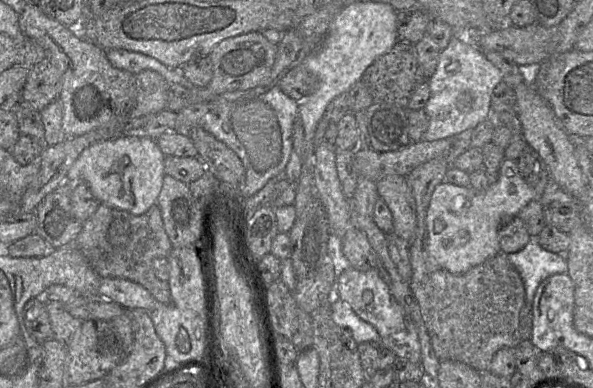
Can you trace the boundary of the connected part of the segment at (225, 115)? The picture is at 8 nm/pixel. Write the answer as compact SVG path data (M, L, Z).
M257 87L226 92L209 102L209 112L202 118L202 128L229 147L244 167L244 183L240 190L249 197L275 177L283 177L293 151L292 130L299 119L299 103L279 87Z

